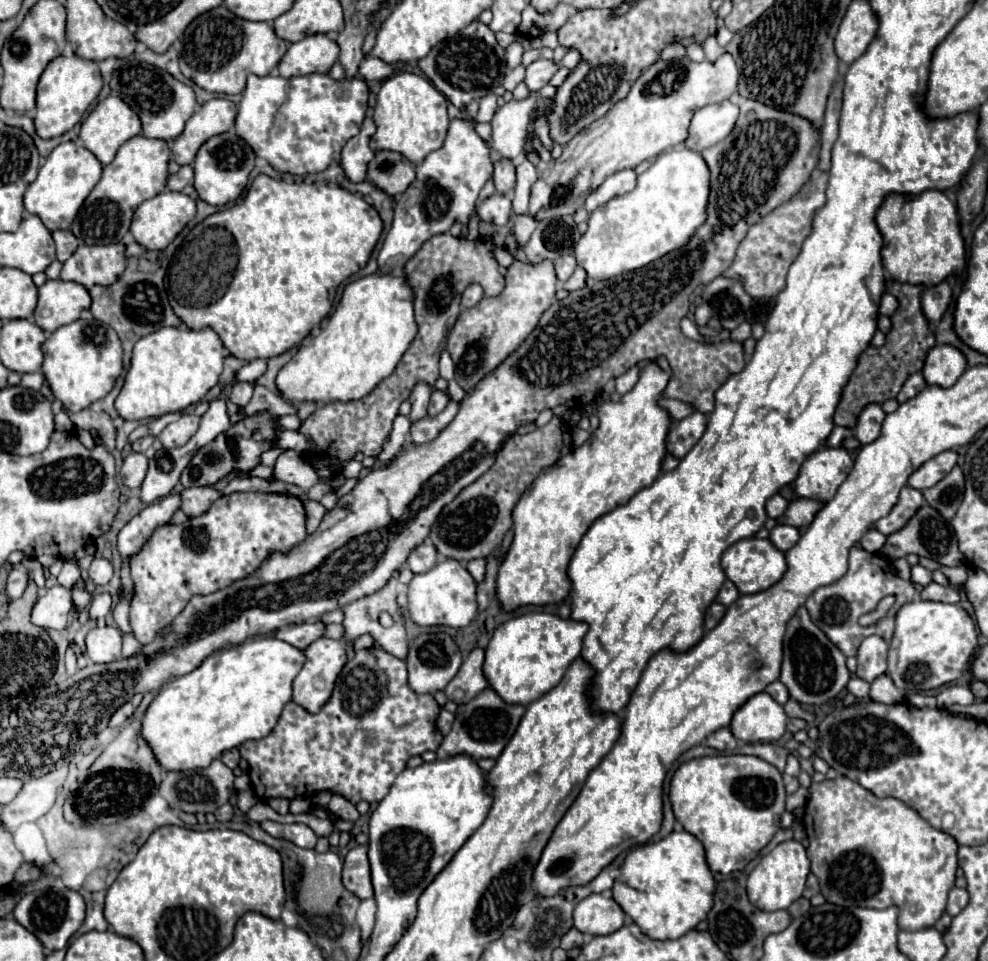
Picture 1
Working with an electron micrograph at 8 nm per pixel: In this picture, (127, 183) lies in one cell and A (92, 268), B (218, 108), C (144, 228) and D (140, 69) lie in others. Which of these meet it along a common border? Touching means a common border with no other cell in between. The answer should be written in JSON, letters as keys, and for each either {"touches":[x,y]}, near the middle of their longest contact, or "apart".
{"A":{"touches":[100,244]},"B":{"touches":[170,151]},"C":{"touches":[141,203]},"D":{"touches":[155,138]}}

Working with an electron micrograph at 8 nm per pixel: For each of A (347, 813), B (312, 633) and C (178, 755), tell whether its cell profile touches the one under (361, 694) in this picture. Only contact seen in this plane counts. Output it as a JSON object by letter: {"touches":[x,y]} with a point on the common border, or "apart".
{"A":{"touches":[346,799]},"B":"apart","C":{"touches":[269,732]}}

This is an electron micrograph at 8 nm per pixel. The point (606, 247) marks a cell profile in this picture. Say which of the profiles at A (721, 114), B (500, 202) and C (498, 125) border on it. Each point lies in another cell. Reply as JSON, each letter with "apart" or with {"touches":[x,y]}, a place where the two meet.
{"A":{"touches":[691,149]},"B":"apart","C":"apart"}

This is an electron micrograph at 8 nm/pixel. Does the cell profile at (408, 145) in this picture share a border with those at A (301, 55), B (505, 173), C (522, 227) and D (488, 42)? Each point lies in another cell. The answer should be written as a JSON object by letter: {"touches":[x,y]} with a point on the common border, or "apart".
{"A":"apart","B":"apart","C":"apart","D":{"touches":[434,85]}}

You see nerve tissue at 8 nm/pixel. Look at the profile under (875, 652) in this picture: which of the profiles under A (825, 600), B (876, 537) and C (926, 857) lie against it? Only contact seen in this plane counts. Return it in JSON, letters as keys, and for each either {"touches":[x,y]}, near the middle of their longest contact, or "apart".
{"A":{"touches":[871,635]},"B":"apart","C":"apart"}

